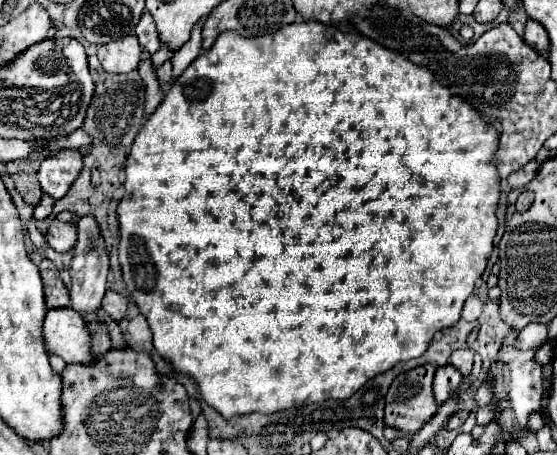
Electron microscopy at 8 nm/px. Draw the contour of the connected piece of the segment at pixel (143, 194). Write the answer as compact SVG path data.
M303 20L303 22L293 22L277 30L275 34L265 34L265 36L255 36L255 38L243 38L237 32L223 32L215 40L213 48L199 54L197 60L175 80L171 90L165 94L163 102L155 110L153 116L145 122L145 126L139 130L135 136L131 154L127 158L125 174L127 180L123 184L125 194L119 202L117 214L119 214L119 224L121 224L121 244L119 244L119 262L123 268L123 280L127 284L127 290L131 292L135 304L139 306L141 314L147 318L151 332L153 332L153 346L155 350L169 358L171 364L175 366L177 372L185 372L197 380L197 388L203 396L203 400L219 410L223 418L233 418L241 414L251 414L251 412L261 412L261 414L273 414L277 410L287 410L293 406L303 404L305 400L313 402L325 402L329 398L333 400L345 400L351 398L367 380L375 378L377 374L383 374L391 370L397 362L419 358L429 342L433 340L433 334L451 328L459 318L461 318L461 308L465 300L471 296L475 288L475 280L485 272L487 260L493 252L493 238L497 234L497 204L499 204L499 194L501 194L501 176L499 170L495 168L495 152L499 148L499 132L497 128L489 126L479 112L465 102L463 98L451 94L441 82L435 80L431 70L427 66L417 66L403 54L379 46L377 42L371 42L369 38L363 38L357 32L347 32L339 30L335 26L325 26L317 20Z

